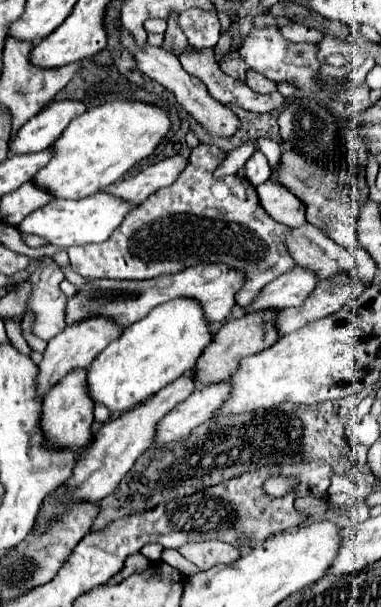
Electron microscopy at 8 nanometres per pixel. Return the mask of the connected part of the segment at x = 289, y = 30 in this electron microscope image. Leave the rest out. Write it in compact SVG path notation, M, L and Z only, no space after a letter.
M285 24L281 26L281 34L291 42L315 42L315 44L319 44L325 36L317 28L303 26L303 24Z

